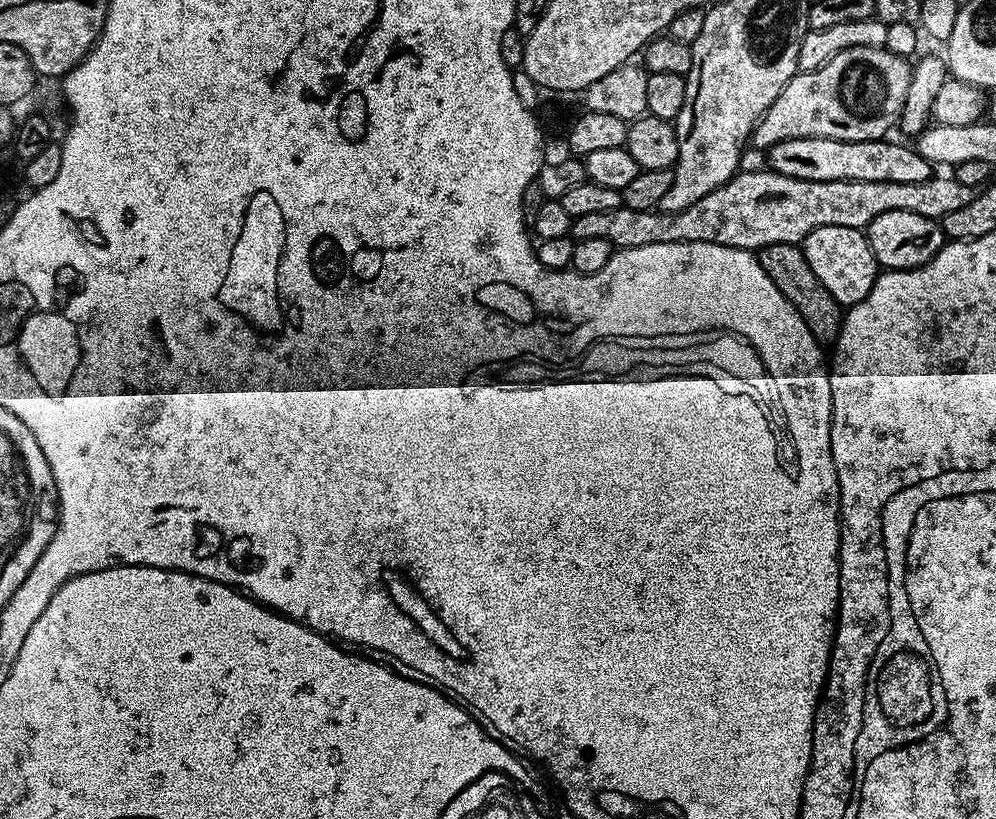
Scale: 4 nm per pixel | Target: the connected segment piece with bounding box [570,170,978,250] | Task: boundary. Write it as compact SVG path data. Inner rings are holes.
M771 170L744 171L737 171L722 186L710 190L706 198L698 198L694 206L686 206L686 210L681 212L639 212L623 206L601 210L575 217L570 235L573 241L606 238L616 250L666 242L710 242L718 246L759 250L775 244L800 244L814 230L818 230L818 226L850 226L864 230L878 214L886 214L886 210L910 210L931 220L943 220L946 214L972 202L978 191L958 182L955 176L933 176L924 183L889 180L814 182L790 178Z

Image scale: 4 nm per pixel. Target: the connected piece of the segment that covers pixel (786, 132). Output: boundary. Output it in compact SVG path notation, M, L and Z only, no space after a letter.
M852 46L850 50L842 50L842 54L834 54L834 58L826 62L826 66L809 72L797 71L790 82L786 82L782 94L774 98L774 102L765 110L764 117L752 131L751 147L767 150L790 138L830 138L846 142L883 140L889 135L891 128L895 129L899 125L911 78L912 64L886 47Z

